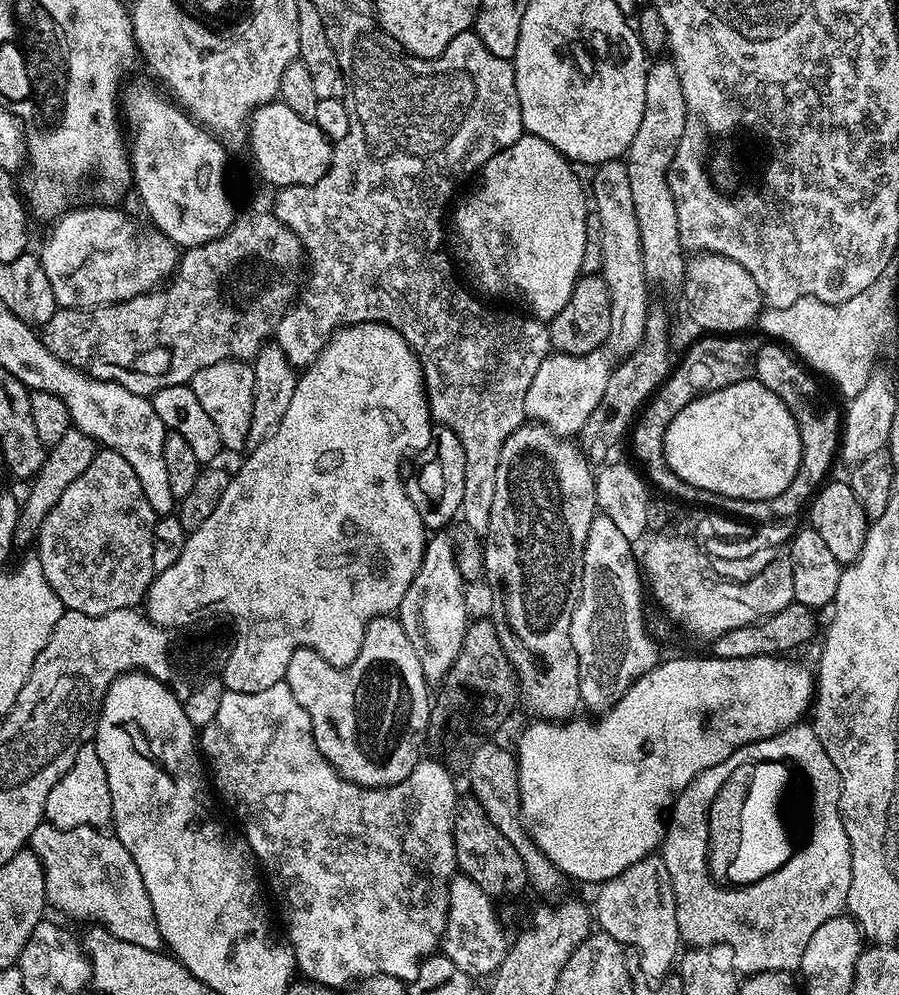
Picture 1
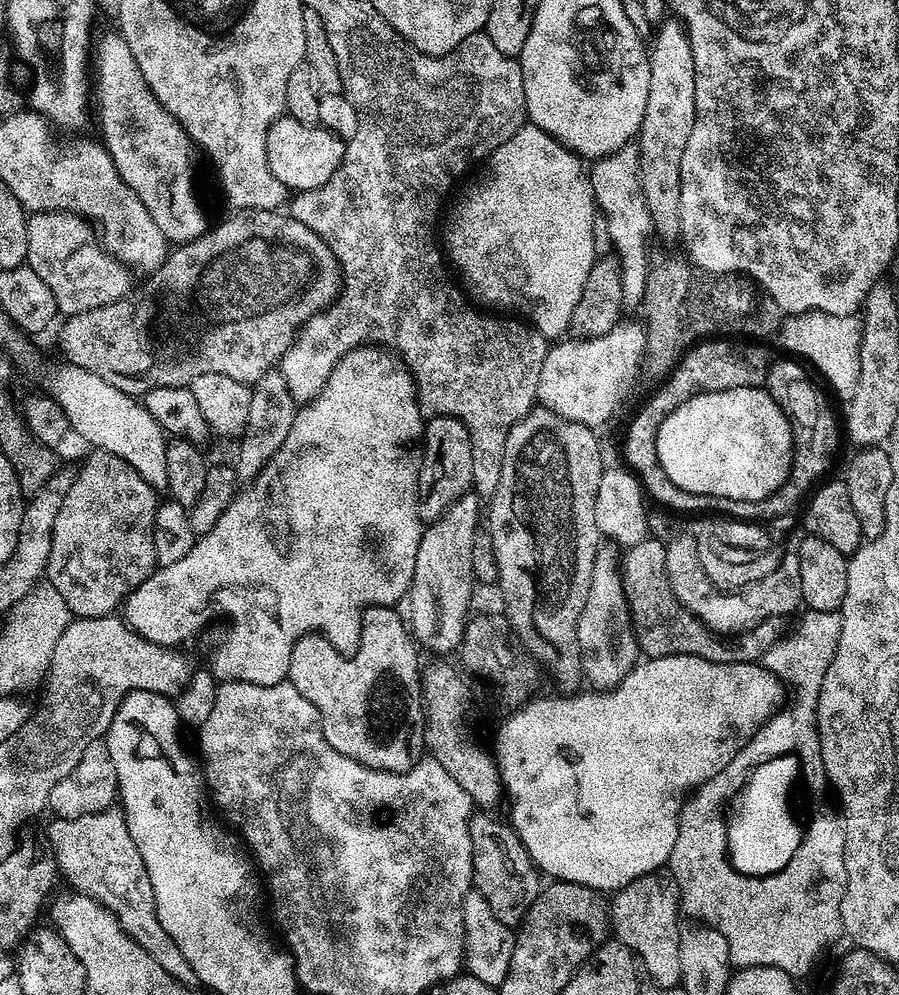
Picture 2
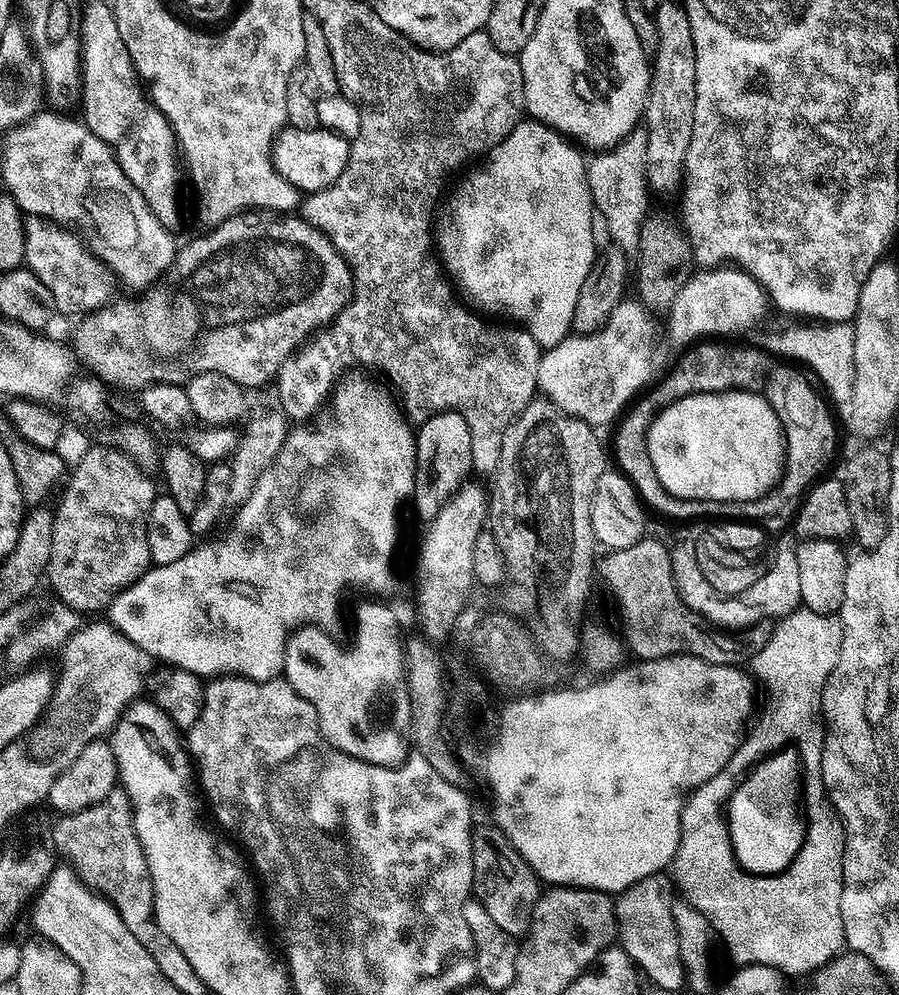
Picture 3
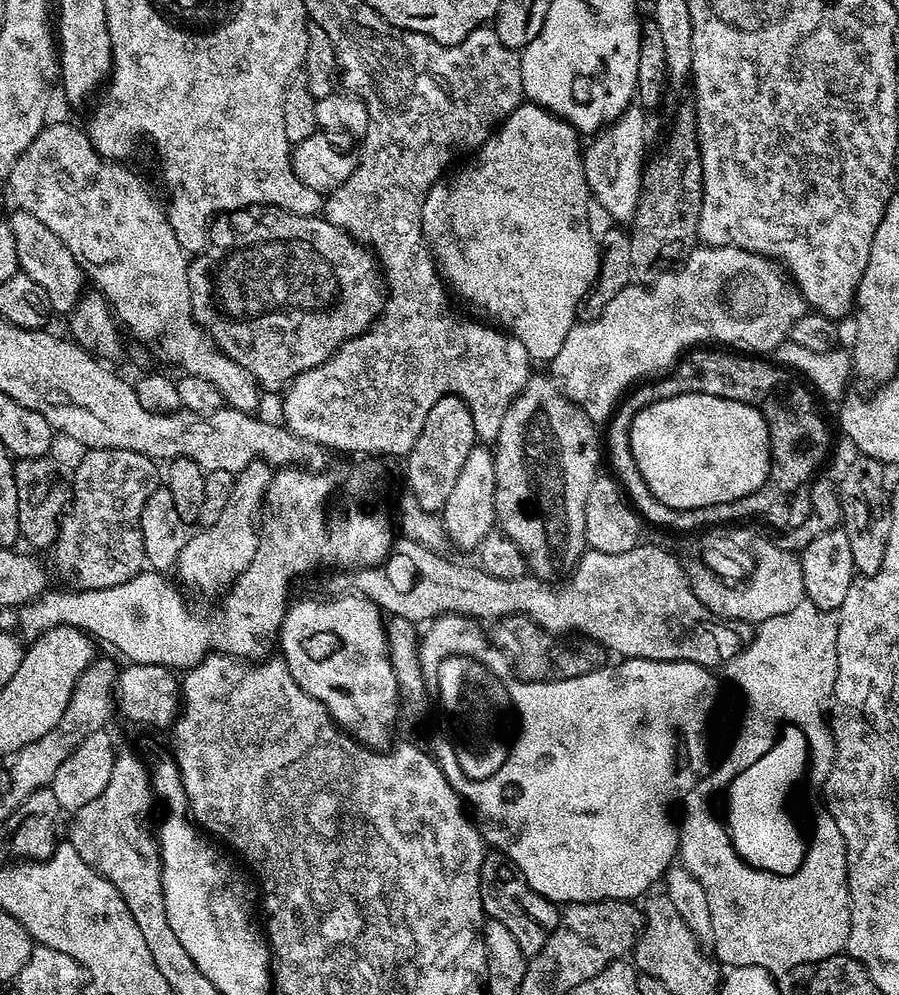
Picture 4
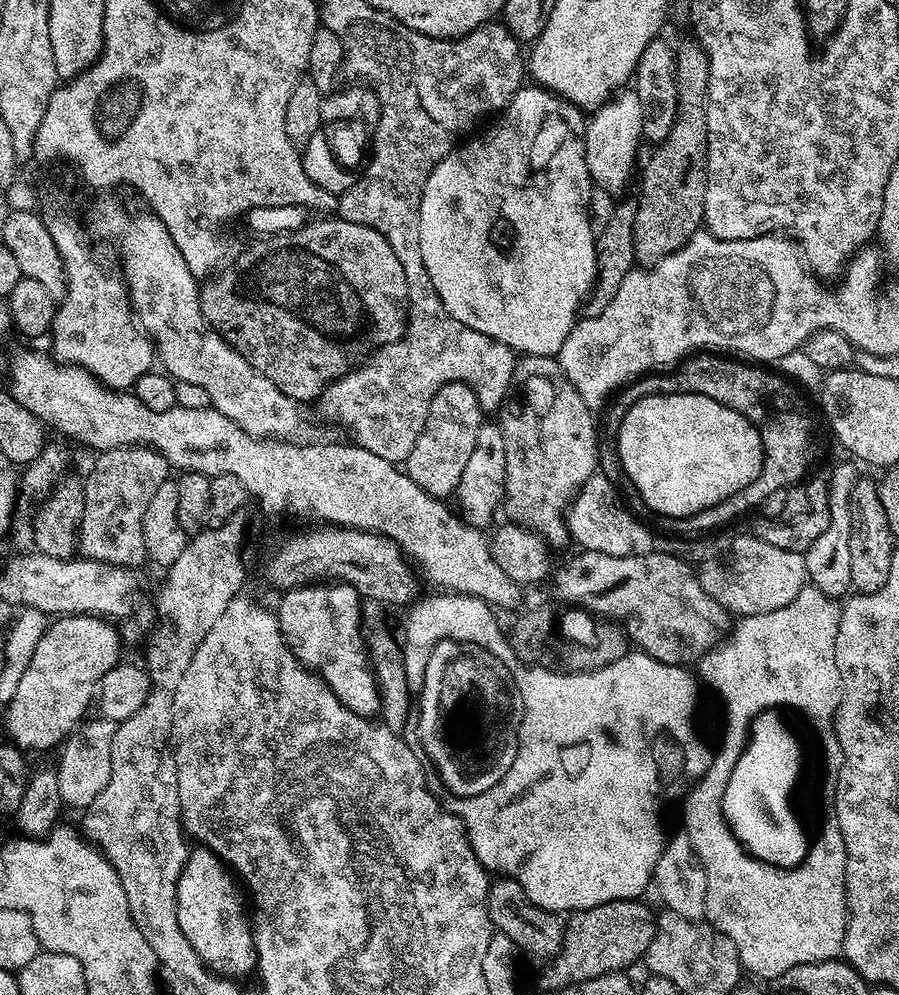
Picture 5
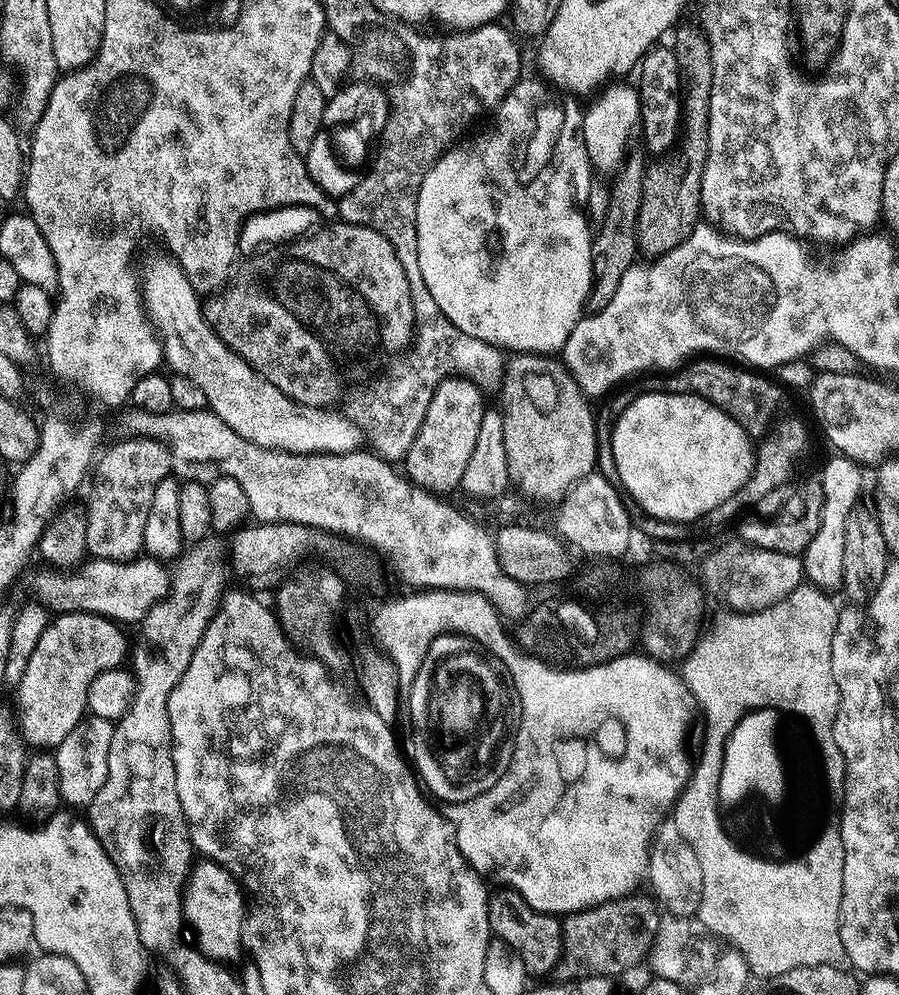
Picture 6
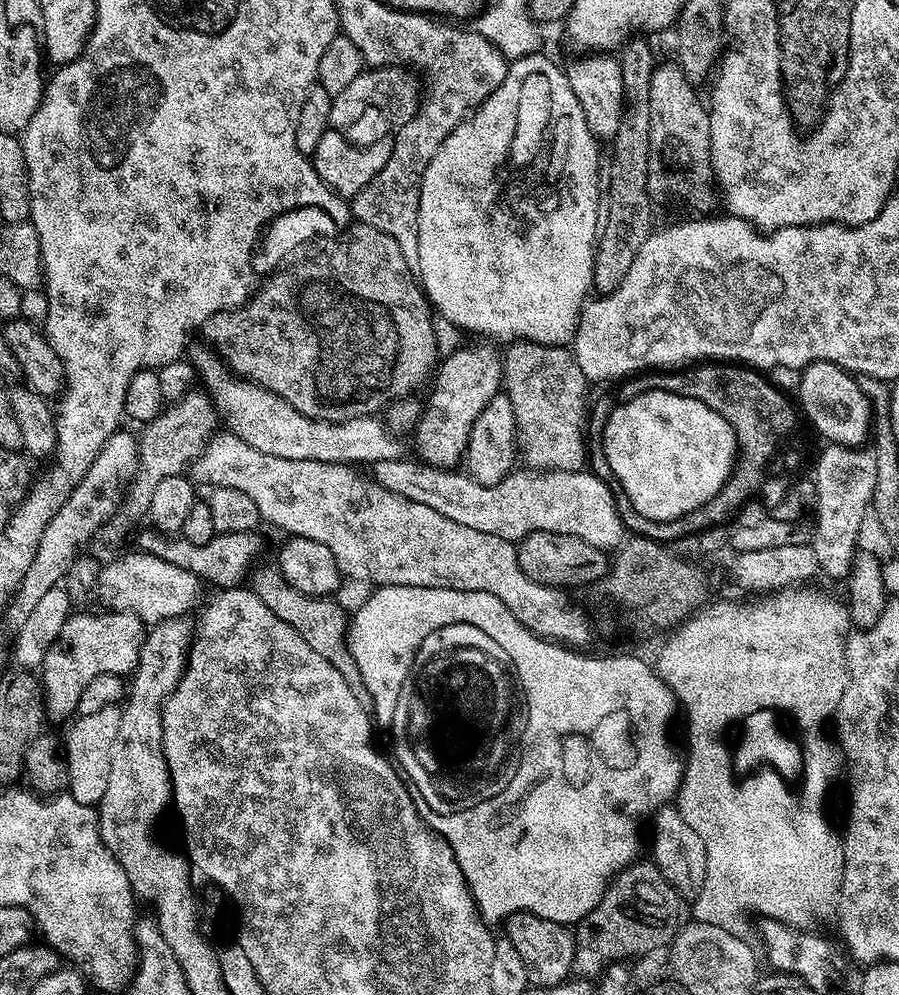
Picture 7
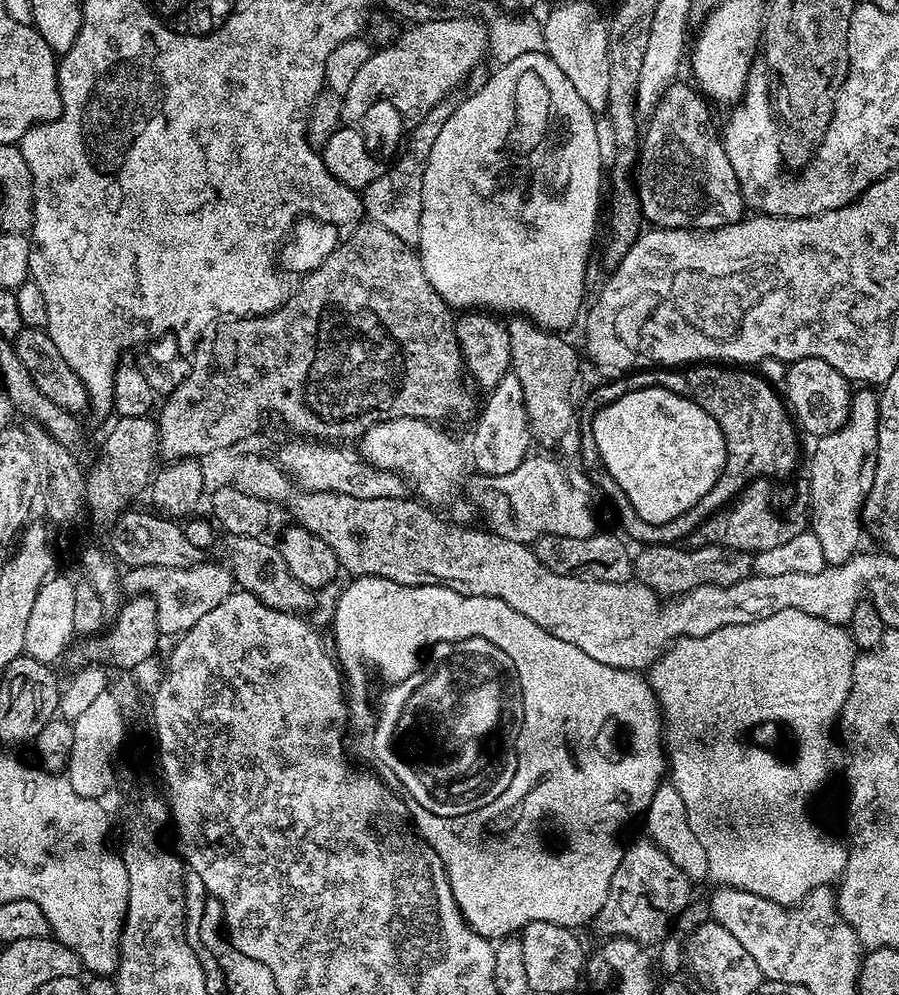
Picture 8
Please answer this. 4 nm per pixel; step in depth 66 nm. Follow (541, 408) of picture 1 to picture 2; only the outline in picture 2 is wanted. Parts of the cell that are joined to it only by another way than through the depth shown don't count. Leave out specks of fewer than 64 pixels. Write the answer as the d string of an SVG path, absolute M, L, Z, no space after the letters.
M628 318L621 319L619 324L601 336L561 339L549 347L542 362L537 401L562 418L593 430L599 429L599 424L606 423L615 414L616 407L631 390L636 375L641 375L647 347L645 325Z

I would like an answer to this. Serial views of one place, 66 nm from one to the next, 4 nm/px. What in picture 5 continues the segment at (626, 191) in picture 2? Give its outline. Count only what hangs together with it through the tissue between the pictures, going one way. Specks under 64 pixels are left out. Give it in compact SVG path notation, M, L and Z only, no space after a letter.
M621 90L612 99L608 100L587 117L584 126L584 157L588 167L588 176L593 185L604 192L620 192L628 184L628 179L633 179L636 164L636 151L642 145L642 106L638 106L635 91Z

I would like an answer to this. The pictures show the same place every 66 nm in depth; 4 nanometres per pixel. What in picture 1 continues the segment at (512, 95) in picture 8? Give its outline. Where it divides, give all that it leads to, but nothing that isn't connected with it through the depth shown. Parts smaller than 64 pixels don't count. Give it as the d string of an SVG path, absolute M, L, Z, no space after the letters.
M525 134L514 142L514 146L502 150L486 162L478 176L480 185L460 205L455 205L456 252L469 278L485 292L485 297L513 300L524 307L521 309L527 315L545 322L555 319L570 302L576 281L584 272L584 255L590 247L590 200L575 170L573 161L554 150L550 142Z

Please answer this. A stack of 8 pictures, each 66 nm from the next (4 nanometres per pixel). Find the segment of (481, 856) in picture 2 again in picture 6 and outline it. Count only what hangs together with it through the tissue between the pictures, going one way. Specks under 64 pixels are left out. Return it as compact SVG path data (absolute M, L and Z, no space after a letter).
M515 894L493 895L488 901L488 923L497 937L503 938L522 958L529 977L551 973L560 963L564 952L562 920L551 912L535 912L526 901Z

